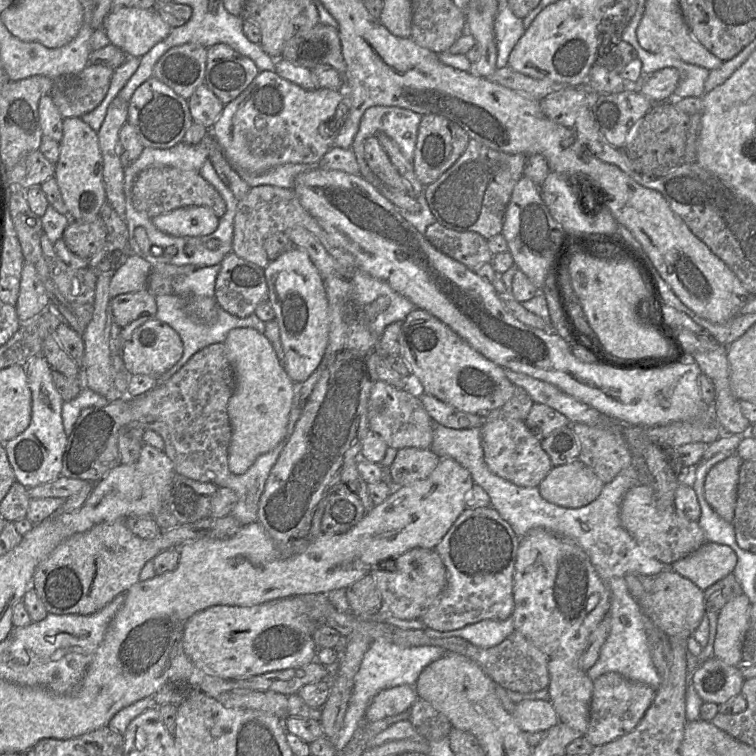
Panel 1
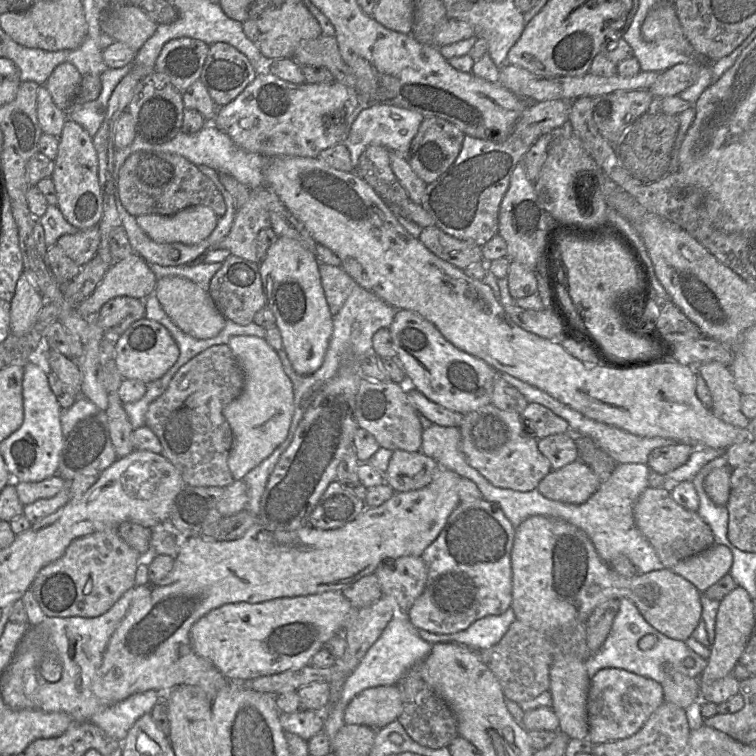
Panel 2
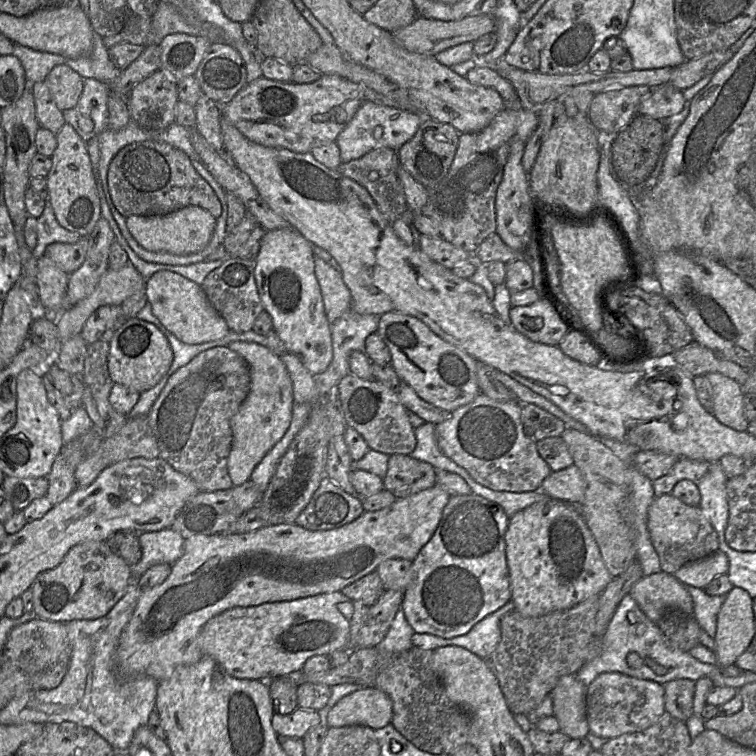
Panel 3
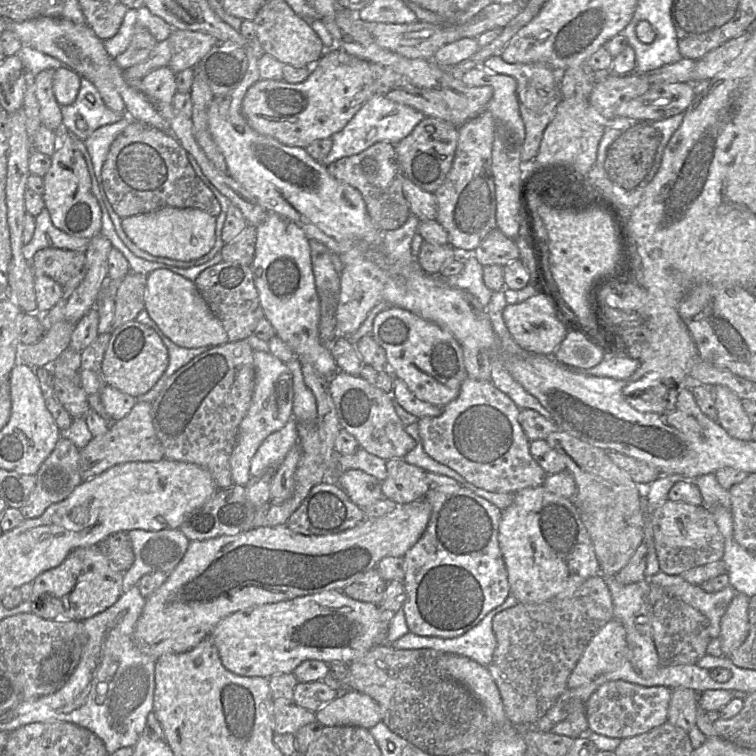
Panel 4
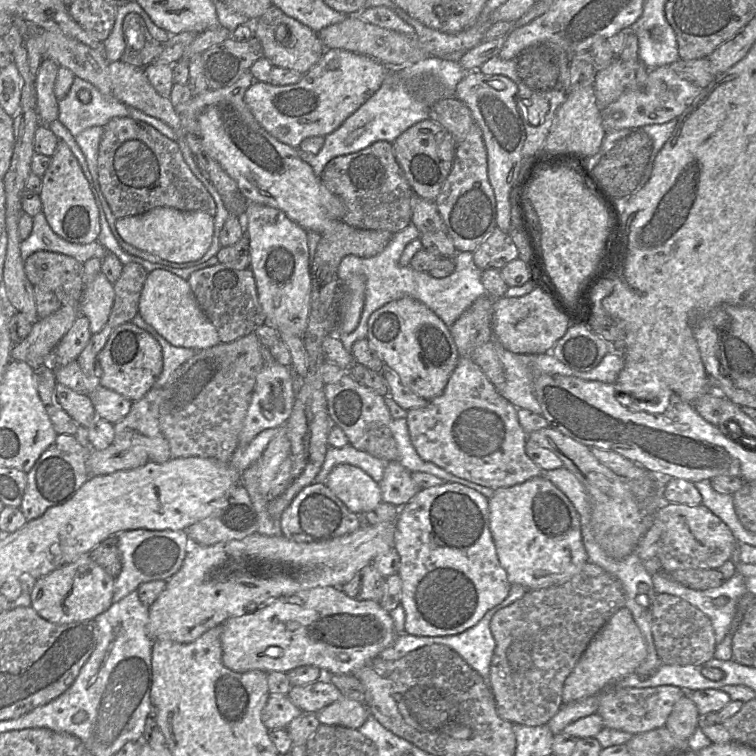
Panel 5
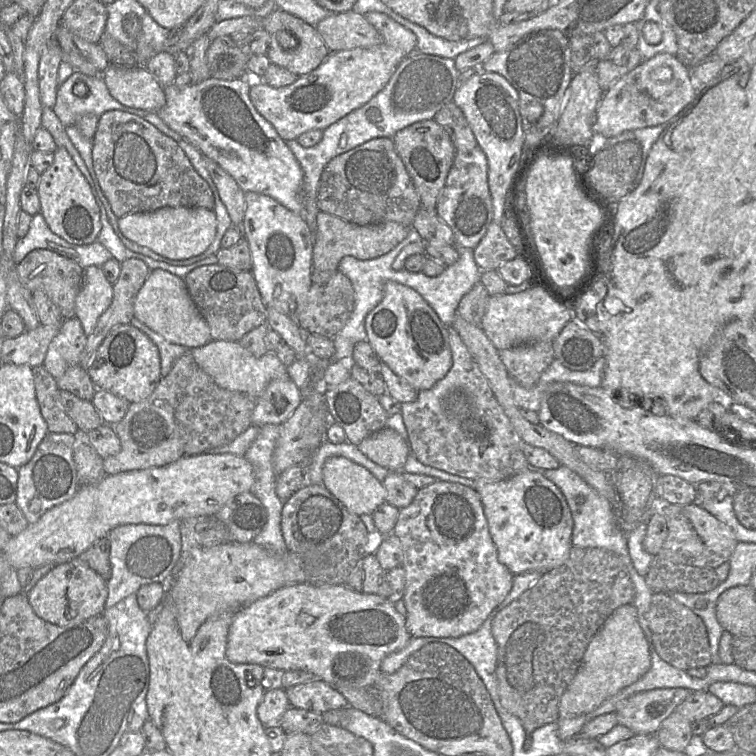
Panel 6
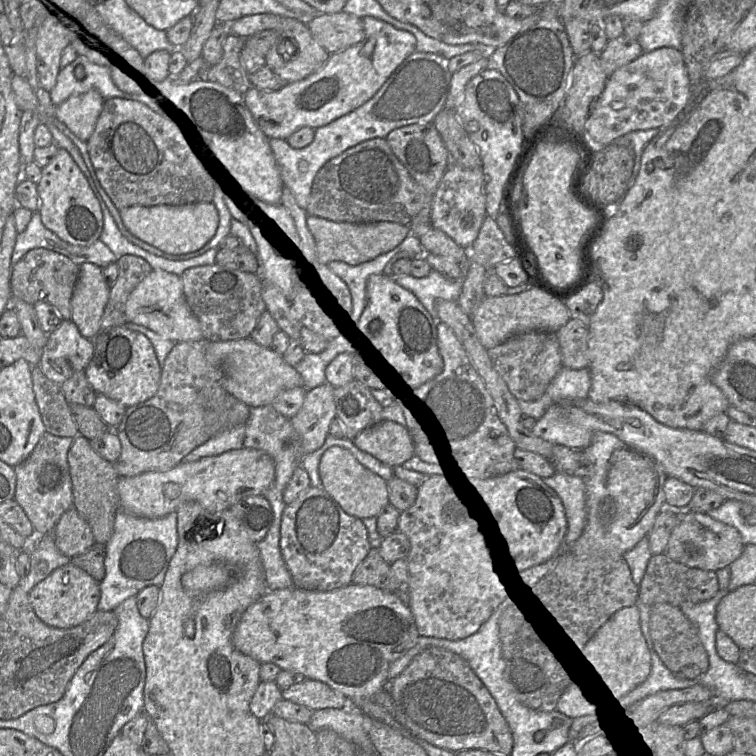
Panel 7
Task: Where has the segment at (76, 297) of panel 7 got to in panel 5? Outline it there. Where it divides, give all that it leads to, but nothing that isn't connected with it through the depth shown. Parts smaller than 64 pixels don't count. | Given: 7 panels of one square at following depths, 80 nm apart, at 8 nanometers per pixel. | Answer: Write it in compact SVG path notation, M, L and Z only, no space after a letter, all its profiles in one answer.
M99 272L91 282L85 284L80 300L80 315L84 315L89 319L90 331L92 335L99 333L106 325L111 313L113 303L113 284L109 282L109 280L102 272Z

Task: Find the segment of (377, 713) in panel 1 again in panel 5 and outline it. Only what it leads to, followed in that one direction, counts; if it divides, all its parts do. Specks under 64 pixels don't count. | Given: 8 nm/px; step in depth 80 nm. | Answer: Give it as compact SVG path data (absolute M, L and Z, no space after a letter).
M343 697L321 709L318 713L321 724L343 726L351 729L360 728L370 716L364 703Z

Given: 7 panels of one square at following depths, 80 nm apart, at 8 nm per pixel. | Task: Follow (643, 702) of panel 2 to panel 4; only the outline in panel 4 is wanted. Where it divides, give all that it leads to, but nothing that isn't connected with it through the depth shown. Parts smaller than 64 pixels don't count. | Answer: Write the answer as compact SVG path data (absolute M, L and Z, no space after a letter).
M608 681L599 686L586 701L588 731L610 738L629 738L652 730L667 721L672 689L645 687L626 681Z

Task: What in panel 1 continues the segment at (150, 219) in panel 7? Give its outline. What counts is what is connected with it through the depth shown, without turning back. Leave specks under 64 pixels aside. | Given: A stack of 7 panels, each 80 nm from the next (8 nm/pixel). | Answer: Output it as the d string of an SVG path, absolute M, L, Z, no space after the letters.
M188 206L152 218L162 232L176 237L202 237L215 232L219 218L207 206Z

